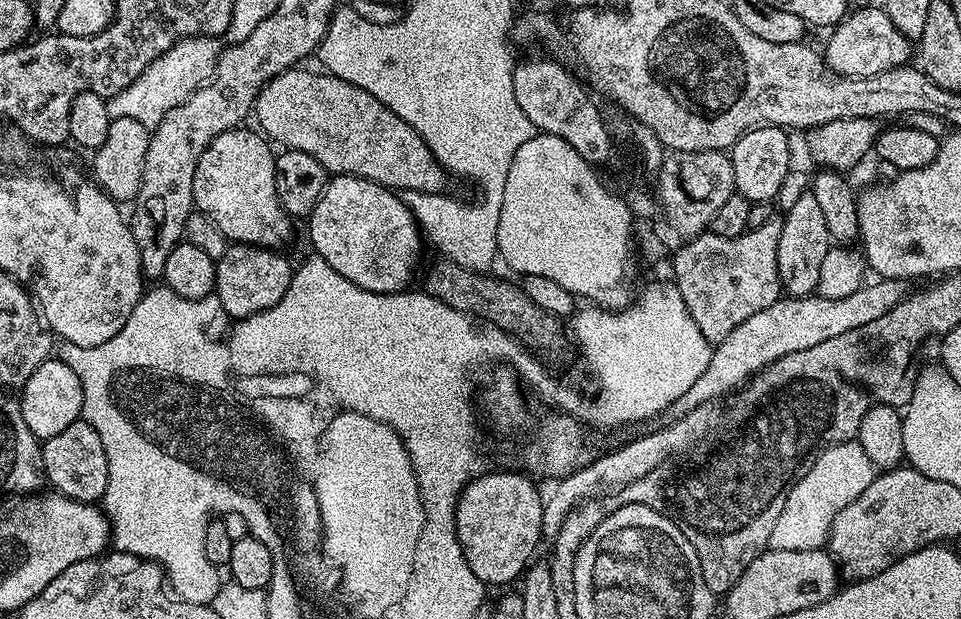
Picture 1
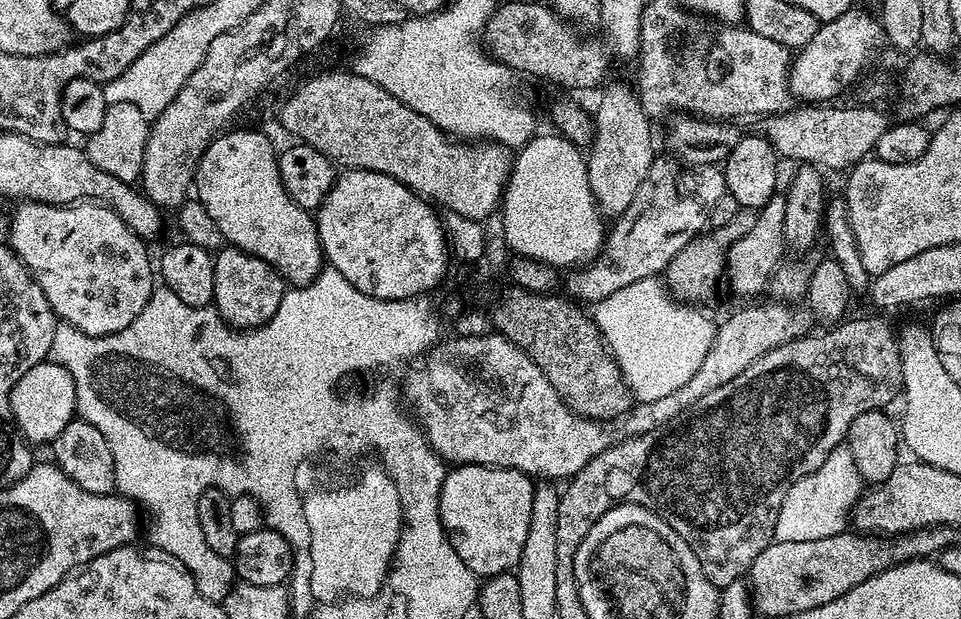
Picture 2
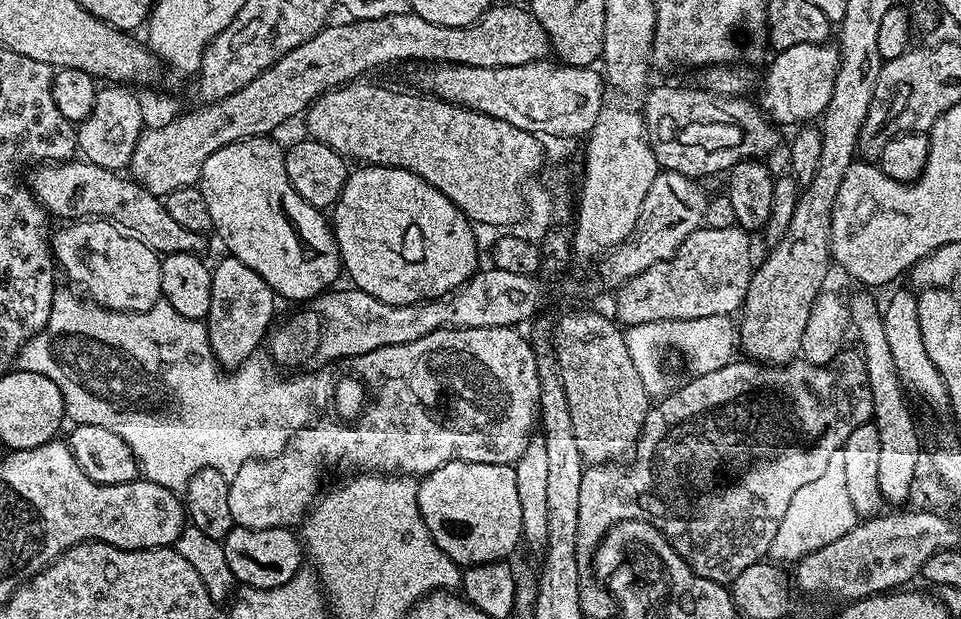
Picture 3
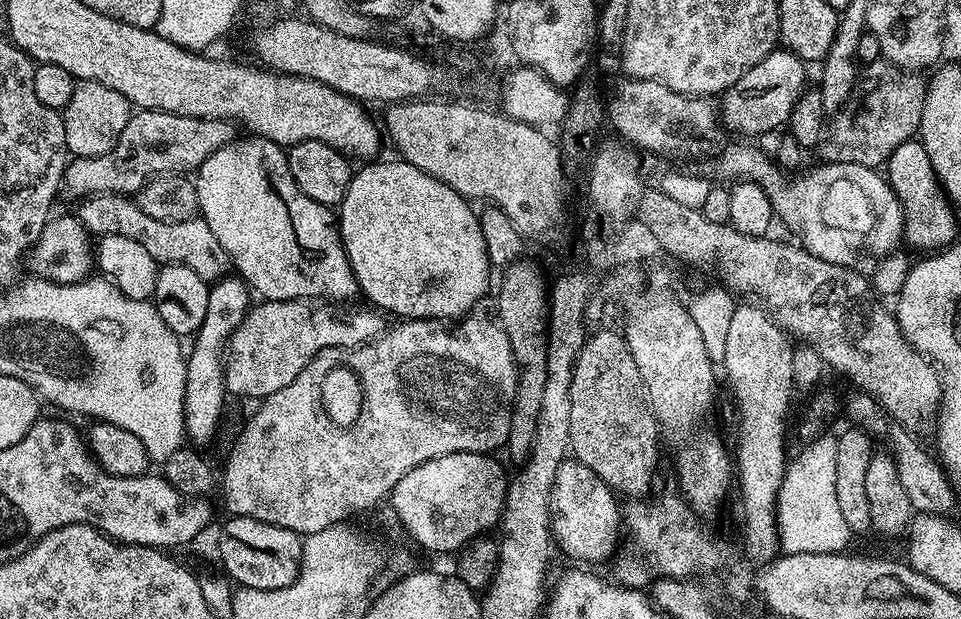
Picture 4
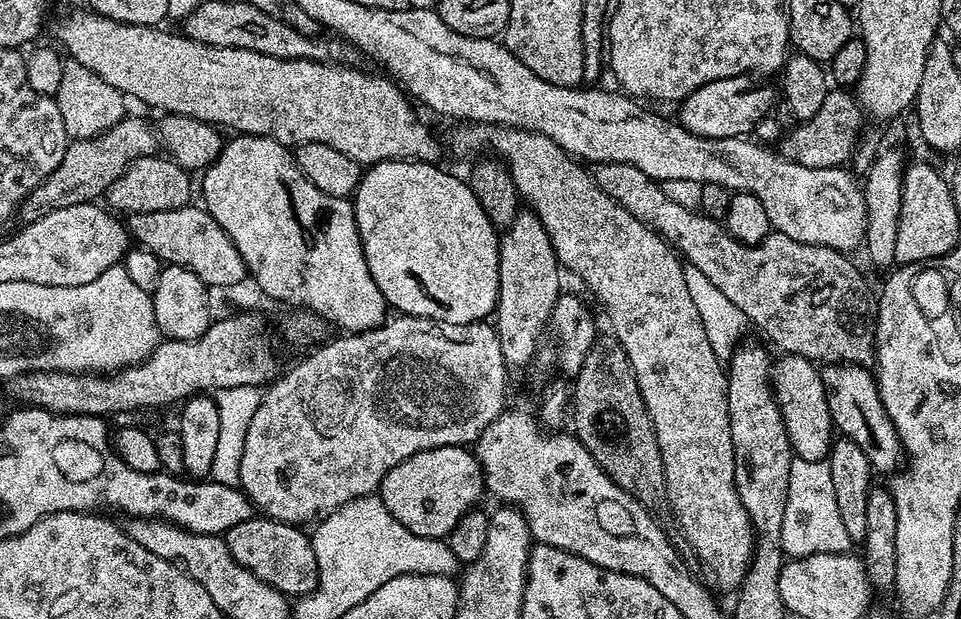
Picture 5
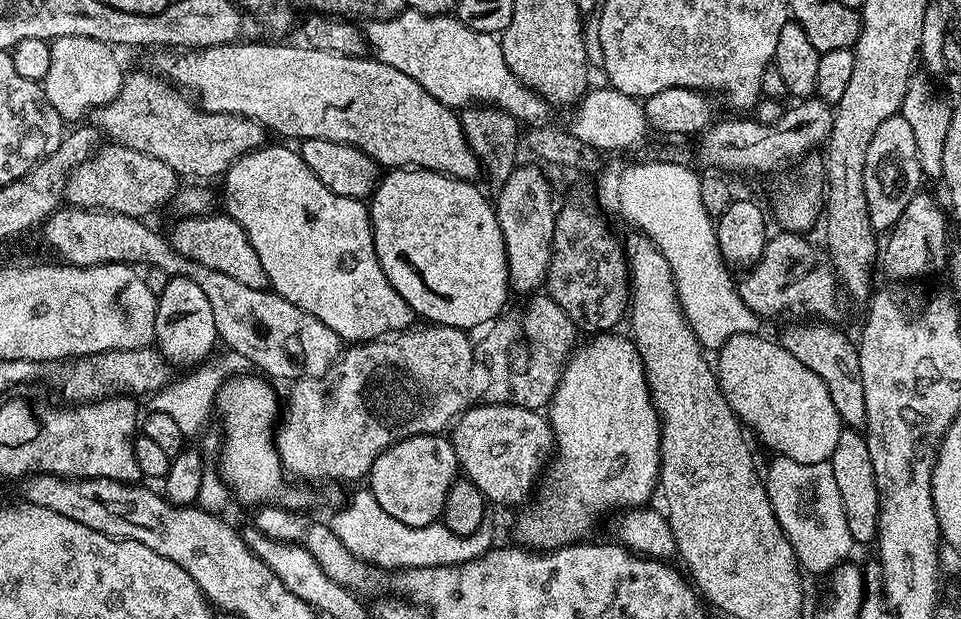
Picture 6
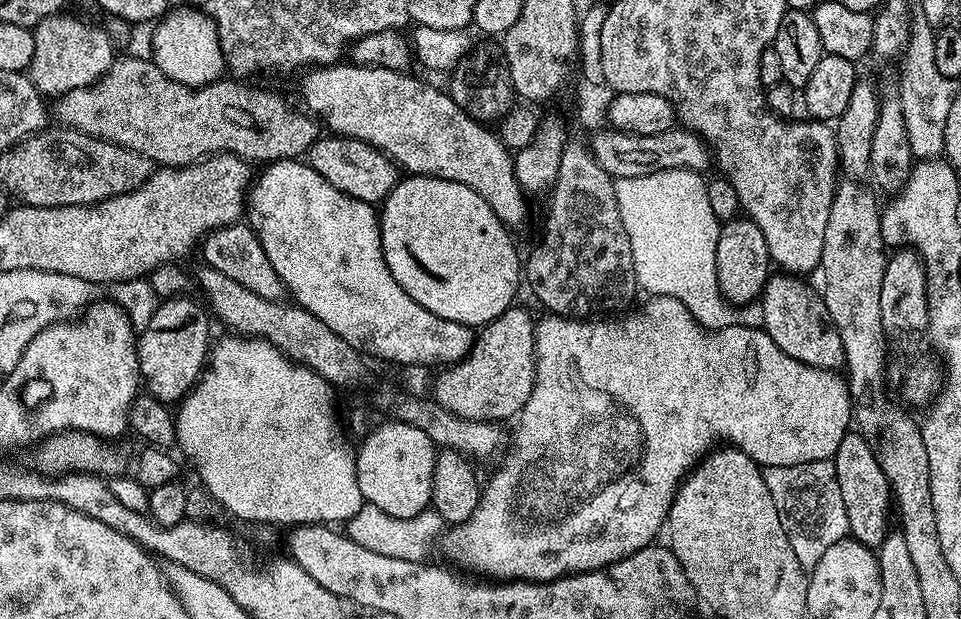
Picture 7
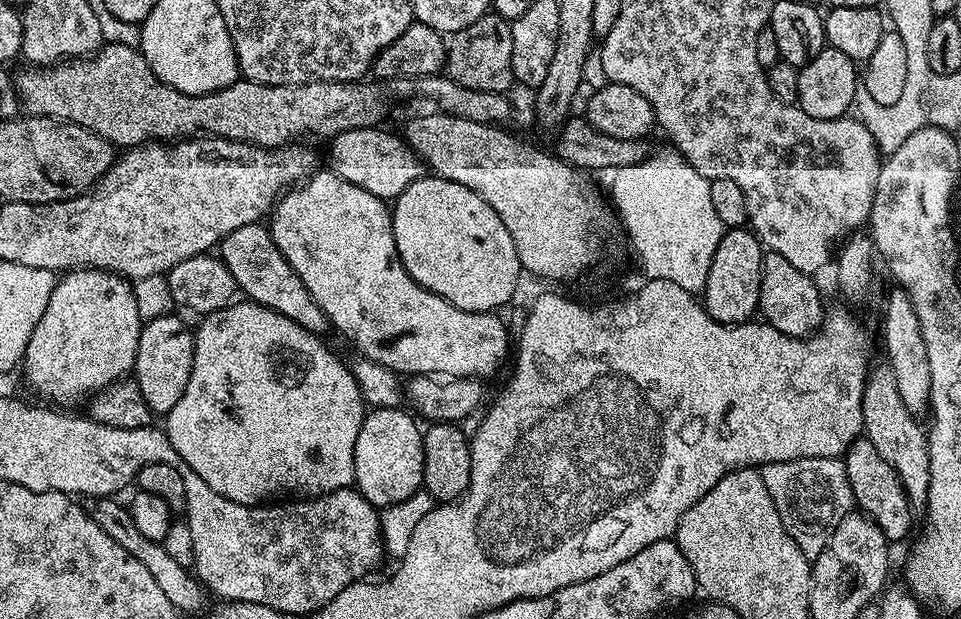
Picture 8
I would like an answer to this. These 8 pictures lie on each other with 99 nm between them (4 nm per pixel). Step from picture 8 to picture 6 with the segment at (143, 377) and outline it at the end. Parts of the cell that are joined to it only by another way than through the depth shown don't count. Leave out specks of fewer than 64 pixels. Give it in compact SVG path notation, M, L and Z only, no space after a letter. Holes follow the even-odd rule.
M174 276L166 282L166 290L156 302L156 338L155 347L168 361L169 365L188 364L187 366L196 366L201 362L207 361L212 352L212 347L217 347L218 337L216 327L214 326L214 313L210 310L210 302L206 294L202 294L202 289L198 282L190 282L190 278L185 276Z

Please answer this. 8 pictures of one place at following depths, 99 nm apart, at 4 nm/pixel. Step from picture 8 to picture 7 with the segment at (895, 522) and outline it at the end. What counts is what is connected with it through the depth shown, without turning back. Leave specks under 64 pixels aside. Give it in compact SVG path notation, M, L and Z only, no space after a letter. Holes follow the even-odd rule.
M856 430L848 431L838 446L832 465L838 478L838 490L842 490L842 502L846 506L848 531L851 537L868 548L879 549L882 541L890 534L888 515L891 512L893 515L894 497L869 437L860 435Z

